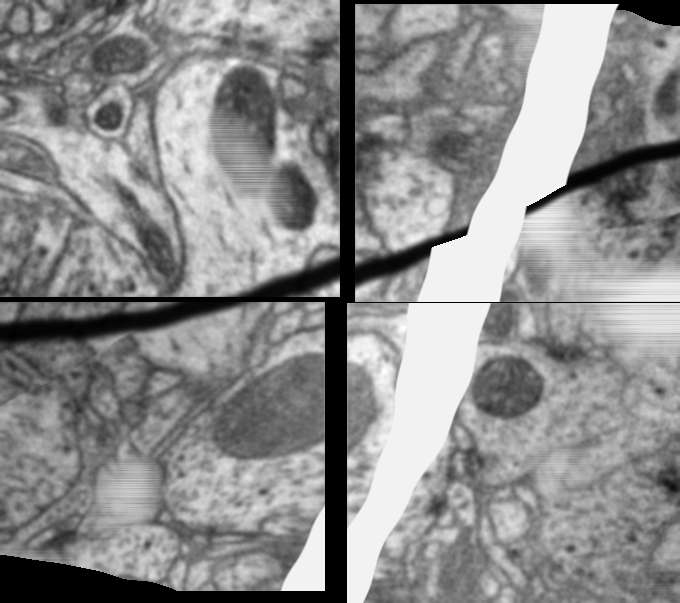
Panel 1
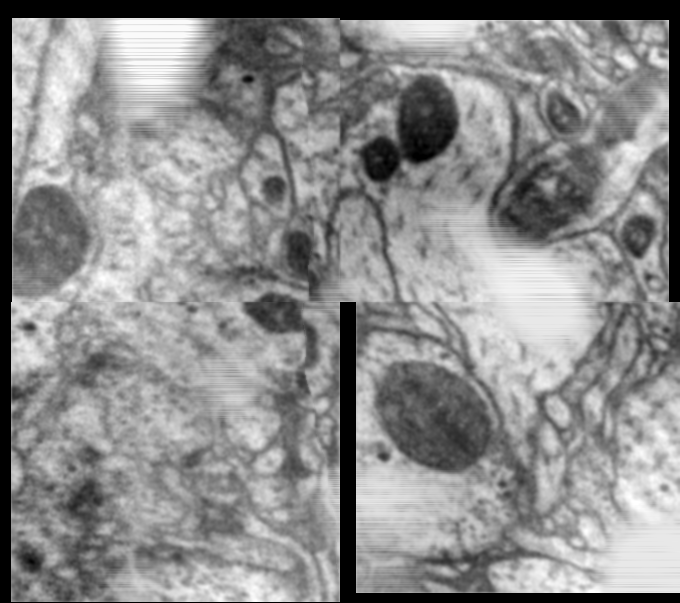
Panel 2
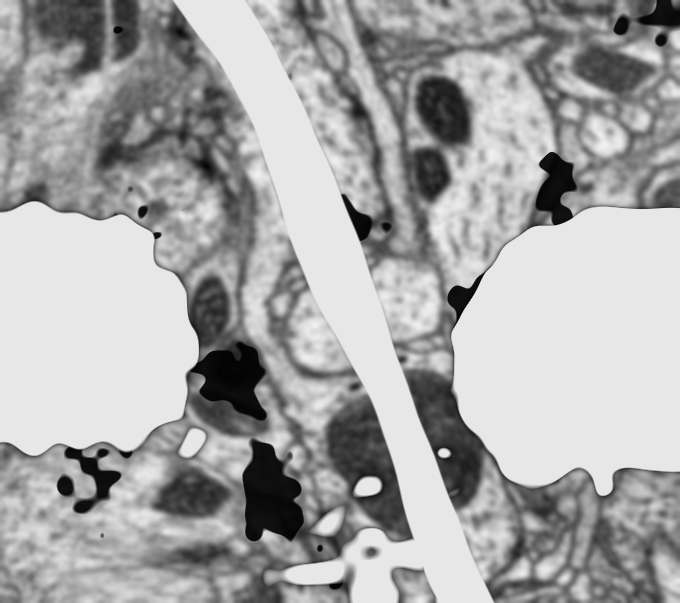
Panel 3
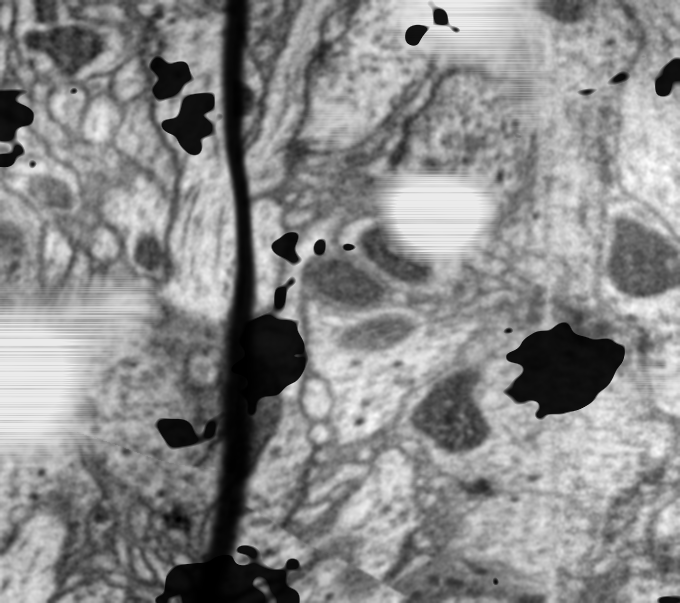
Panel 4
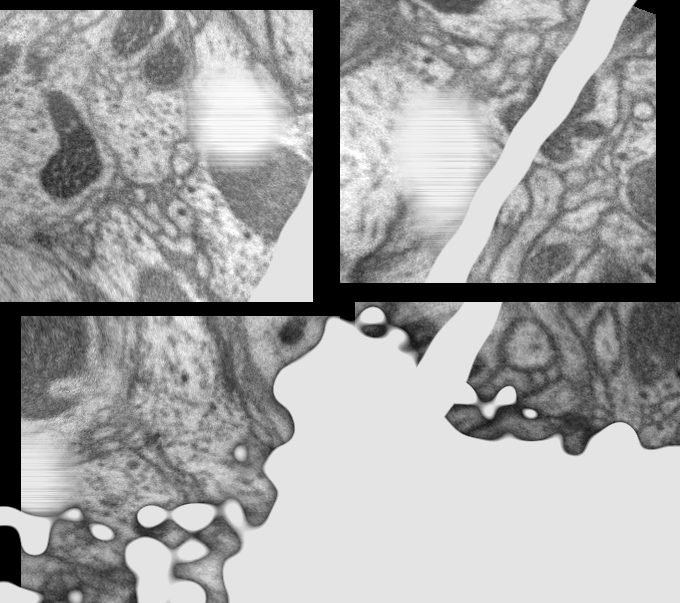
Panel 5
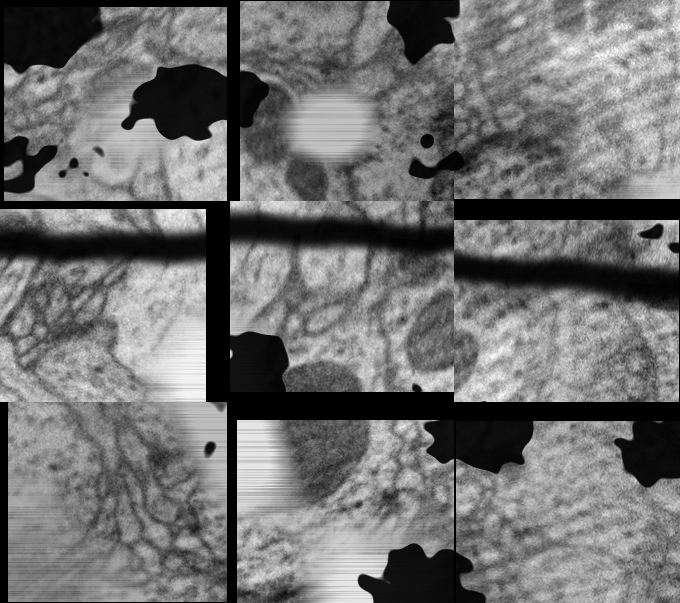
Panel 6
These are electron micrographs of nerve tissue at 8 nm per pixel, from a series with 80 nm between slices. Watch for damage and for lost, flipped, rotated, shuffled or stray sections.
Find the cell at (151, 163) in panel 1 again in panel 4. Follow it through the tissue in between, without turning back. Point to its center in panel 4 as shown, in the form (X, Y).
(134, 135)

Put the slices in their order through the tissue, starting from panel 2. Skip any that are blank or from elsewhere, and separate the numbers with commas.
2, 1, 6, 3, 4, 5

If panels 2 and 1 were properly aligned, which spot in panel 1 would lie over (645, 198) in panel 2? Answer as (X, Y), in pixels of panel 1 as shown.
(47, 178)

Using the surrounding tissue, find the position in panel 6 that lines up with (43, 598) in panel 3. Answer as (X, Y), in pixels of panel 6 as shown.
(622, 574)

